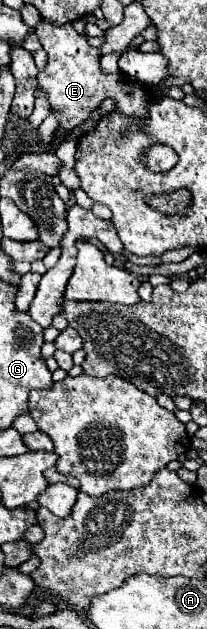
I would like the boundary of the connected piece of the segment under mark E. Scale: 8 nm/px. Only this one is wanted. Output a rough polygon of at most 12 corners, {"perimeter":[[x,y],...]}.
{"perimeter":[[39,20],[39,74],[59,130],[85,122],[103,98],[145,116],[147,86],[103,74],[99,48],[71,24]]}

